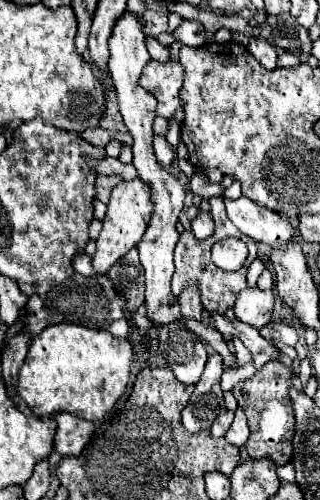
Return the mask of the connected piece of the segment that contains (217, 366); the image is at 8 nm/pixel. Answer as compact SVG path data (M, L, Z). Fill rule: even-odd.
M219 354L209 356L201 382L197 382L183 414L181 422L185 430L197 434L201 430L209 430L215 418L223 412L223 392L219 388L219 376L223 372L223 362Z

